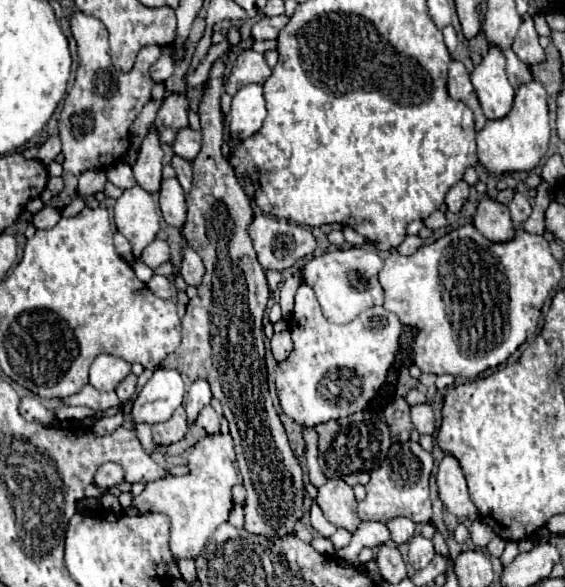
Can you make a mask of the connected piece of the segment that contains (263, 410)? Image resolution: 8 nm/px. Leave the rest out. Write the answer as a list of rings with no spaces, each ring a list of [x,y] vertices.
[[[228,52],[218,58],[210,70],[208,78],[208,90],[204,94],[204,100],[200,104],[200,122],[202,122],[202,136],[204,144],[196,160],[192,162],[192,188],[188,196],[188,218],[182,226],[182,236],[186,244],[202,258],[206,266],[206,274],[202,278],[202,284],[197,288],[198,296],[190,299],[186,304],[186,312],[182,316],[181,331],[182,342],[180,346],[162,360],[160,368],[166,370],[178,370],[180,374],[188,376],[188,380],[204,378],[210,384],[212,396],[220,400],[224,408],[224,416],[230,424],[230,434],[234,440],[236,450],[236,462],[240,468],[240,474],[244,478],[246,488],[246,502],[244,502],[244,528],[250,534],[258,534],[264,538],[284,538],[288,534],[294,534],[294,524],[300,520],[306,512],[304,508],[304,472],[294,456],[288,436],[284,432],[284,426],[278,418],[278,412],[272,404],[270,392],[268,392],[268,372],[266,372],[266,346],[264,346],[264,330],[262,330],[262,318],[268,302],[268,284],[264,276],[264,268],[256,260],[256,252],[252,246],[252,240],[248,236],[248,226],[254,218],[252,202],[238,184],[234,170],[230,168],[228,160],[224,160],[220,146],[222,146],[222,112],[220,112],[220,96],[224,94],[224,66],[226,66]]]

